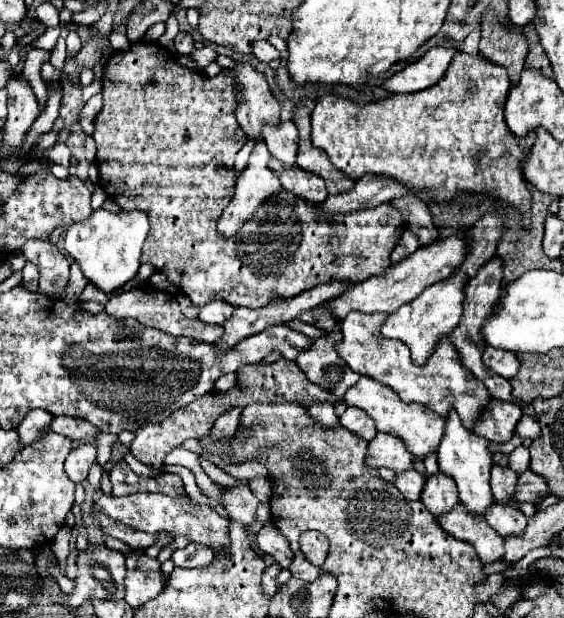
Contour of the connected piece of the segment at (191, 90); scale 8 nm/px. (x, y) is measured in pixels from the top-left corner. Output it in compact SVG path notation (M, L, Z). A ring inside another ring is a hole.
M137 41L137 43L131 43L131 47L127 51L117 51L105 61L105 67L103 67L103 109L95 117L95 129L93 129L91 137L97 143L97 165L99 165L99 177L101 177L99 185L103 187L103 191L109 197L115 197L117 201L126 201L124 210L132 211L136 209L145 211L147 217L149 217L151 229L149 229L149 235L147 235L145 245L143 245L141 261L143 263L151 263L157 271L165 273L175 285L181 287L181 291L185 295L189 295L189 299L197 307L207 303L209 299L223 299L225 303L229 303L233 307L259 309L259 307L263 307L263 305L267 305L267 303L271 303L275 299L289 299L291 295L299 295L299 293L311 289L311 287L317 287L321 283L329 283L331 279L343 279L345 283L359 283L359 281L365 281L365 279L369 279L373 275L385 275L387 267L391 265L389 255L391 255L393 247L397 245L397 241L399 241L399 237L403 233L401 213L397 209L393 209L389 203L383 203L383 205L379 205L375 209L363 209L363 211L353 211L353 213L347 213L347 215L335 215L331 221L327 221L327 219L315 219L317 211L319 211L317 205L307 203L307 201L303 201L303 199L299 199L295 195L289 195L287 191L281 191L277 197L267 199L259 207L257 215L251 221L247 221L247 225L243 225L237 235L233 235L231 239L219 237L217 219L223 213L223 209L227 207L227 203L231 201L231 191L233 191L233 185L235 185L235 171L233 171L235 155L247 141L245 135L243 135L243 129L239 127L239 123L235 119L235 91L231 91L231 71L223 69L217 77L207 79L203 73L193 73L193 71L181 67L169 55L169 51L159 43ZM217 167L225 167L227 175L221 177L217 173Z

